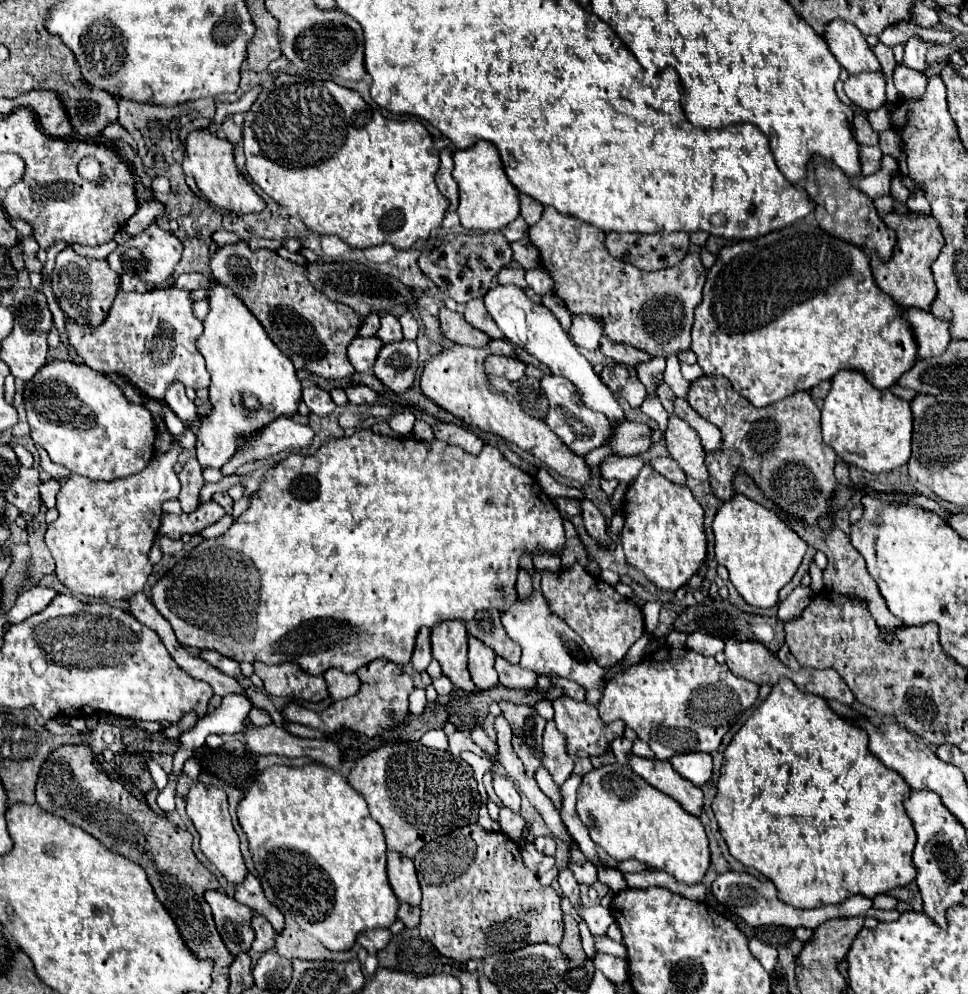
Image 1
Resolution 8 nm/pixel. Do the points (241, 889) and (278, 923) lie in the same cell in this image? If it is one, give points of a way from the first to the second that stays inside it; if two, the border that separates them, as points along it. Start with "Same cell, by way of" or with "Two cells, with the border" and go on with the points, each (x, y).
Same cell, by way of (252, 900)

